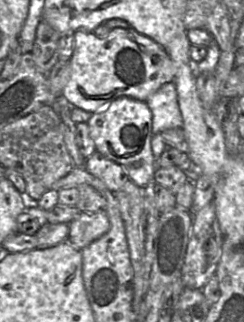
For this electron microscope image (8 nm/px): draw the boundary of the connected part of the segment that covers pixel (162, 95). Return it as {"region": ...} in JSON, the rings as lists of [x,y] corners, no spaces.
{"region":[[[173,81],[165,83],[149,96],[146,104],[152,113],[153,135],[167,129],[182,128],[183,119],[178,104],[176,85]]]}

